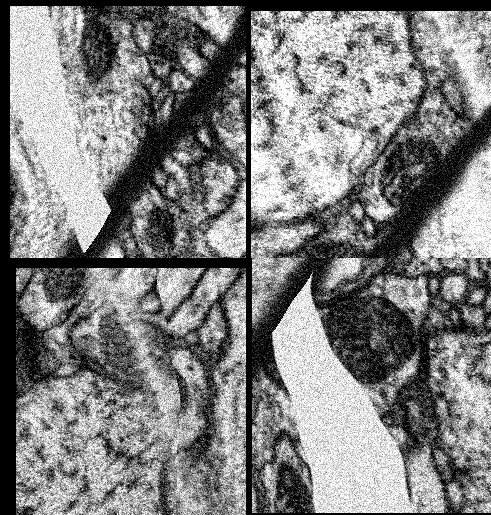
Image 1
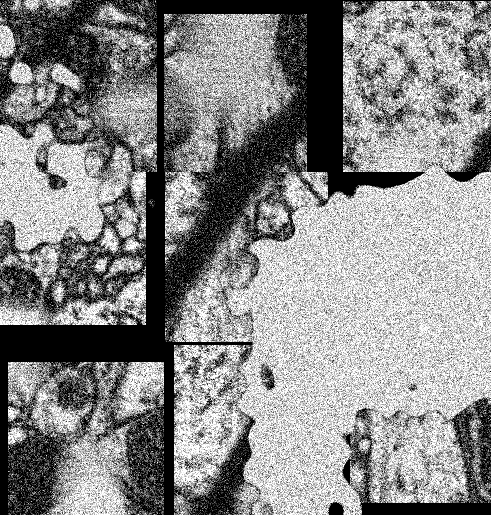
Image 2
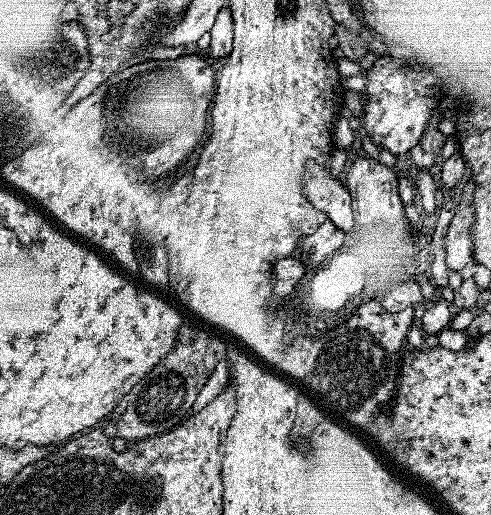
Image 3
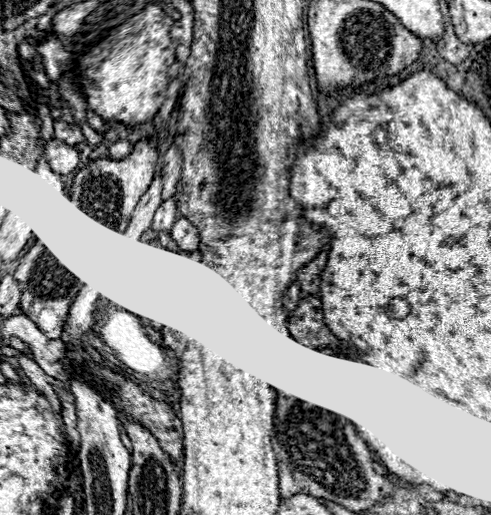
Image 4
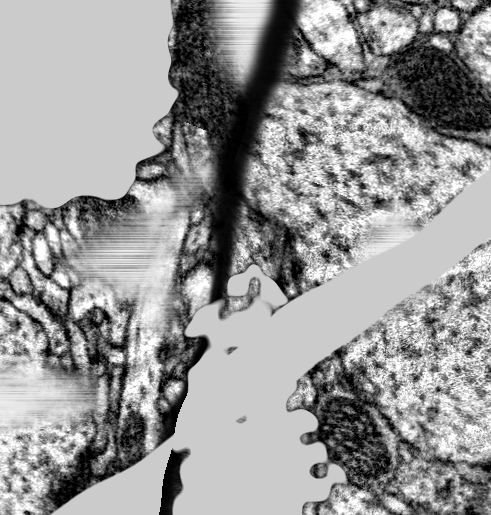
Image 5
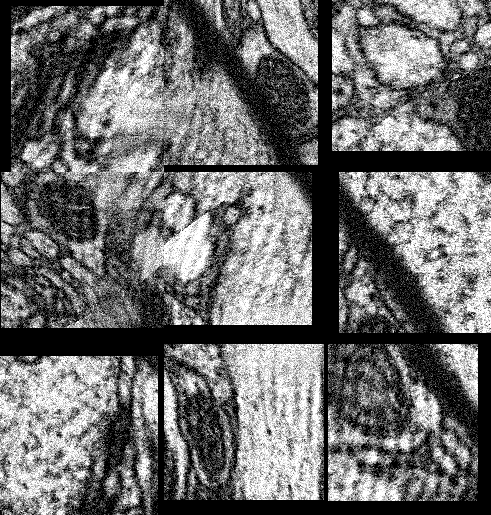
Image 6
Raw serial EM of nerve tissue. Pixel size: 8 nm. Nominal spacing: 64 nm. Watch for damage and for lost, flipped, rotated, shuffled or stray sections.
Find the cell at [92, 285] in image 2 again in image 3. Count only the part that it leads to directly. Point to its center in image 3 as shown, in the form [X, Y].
[451, 340]

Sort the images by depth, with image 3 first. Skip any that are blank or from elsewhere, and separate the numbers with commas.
3, 1, 2, 6, 4, 5

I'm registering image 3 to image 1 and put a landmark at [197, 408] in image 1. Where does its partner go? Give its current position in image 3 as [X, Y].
[194, 117]

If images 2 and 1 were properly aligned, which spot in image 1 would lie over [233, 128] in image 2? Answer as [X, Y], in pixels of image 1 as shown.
[217, 402]

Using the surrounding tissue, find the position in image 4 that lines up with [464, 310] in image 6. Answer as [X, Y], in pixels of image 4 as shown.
[475, 307]

